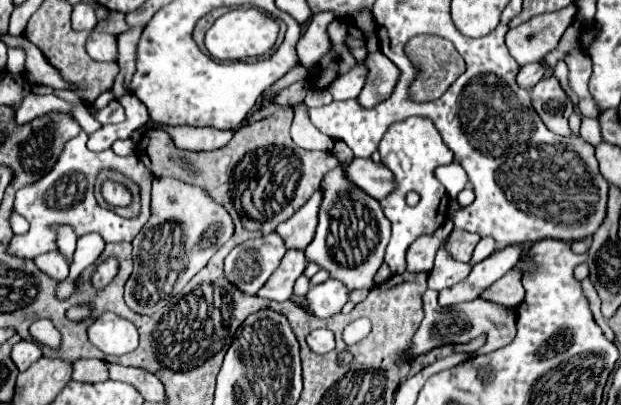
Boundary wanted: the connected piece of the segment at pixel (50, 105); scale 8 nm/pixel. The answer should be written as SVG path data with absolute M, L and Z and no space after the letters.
M28 93L22 101L22 105L16 112L16 122L19 125L32 121L34 117L40 117L48 111L64 111L64 113L72 113L72 107L58 99L56 95L36 95L36 93Z

